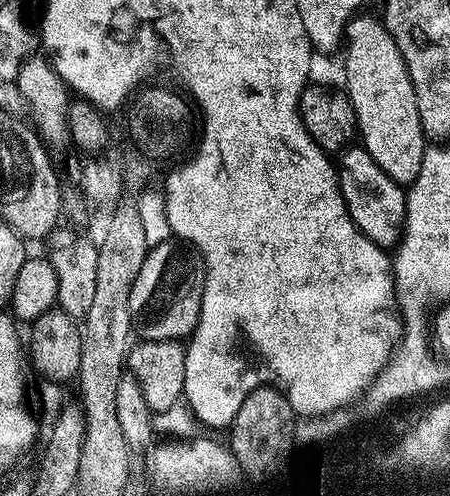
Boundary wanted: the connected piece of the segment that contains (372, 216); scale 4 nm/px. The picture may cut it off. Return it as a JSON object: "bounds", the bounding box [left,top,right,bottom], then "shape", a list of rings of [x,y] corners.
{"bounds":[337,144,407,248],"shape":[[[355,144],[342,151],[337,162],[341,196],[347,205],[347,211],[355,227],[373,244],[384,248],[398,247],[403,237],[403,221],[407,218],[407,195],[404,187],[397,185],[369,156],[362,145]]]}

